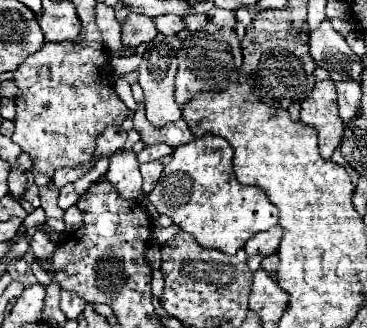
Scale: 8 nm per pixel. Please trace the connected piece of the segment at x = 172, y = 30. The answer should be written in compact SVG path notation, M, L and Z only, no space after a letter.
M161 14L161 16L155 16L153 22L155 22L157 32L161 32L161 34L165 34L165 36L177 34L177 32L181 32L183 26L185 26L185 22L181 20L181 16L177 16L177 14Z

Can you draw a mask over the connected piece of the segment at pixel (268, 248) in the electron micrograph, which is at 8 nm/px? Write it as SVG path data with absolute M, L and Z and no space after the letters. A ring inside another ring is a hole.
M273 226L273 228L269 228L267 232L255 234L255 236L245 244L245 252L247 252L249 256L253 256L253 254L269 256L269 254L275 254L275 252L279 250L279 242L281 242L281 228L279 228L279 226Z

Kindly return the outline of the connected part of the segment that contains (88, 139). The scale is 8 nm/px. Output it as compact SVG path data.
M87 28L81 32L81 38L77 42L61 42L53 44L47 42L43 48L35 54L31 54L13 74L13 82L19 88L19 94L13 98L17 112L15 112L15 132L11 136L13 142L21 146L31 158L33 168L41 174L53 176L57 168L75 168L79 164L85 164L95 150L95 136L99 136L105 126L109 124L121 124L127 118L127 106L119 100L119 96L113 92L113 70L109 64L107 50L103 50L101 32Z

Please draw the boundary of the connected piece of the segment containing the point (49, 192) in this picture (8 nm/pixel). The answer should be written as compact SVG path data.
M55 184L39 188L41 208L45 210L45 214L53 216L53 218L63 218L63 210L57 206L57 196L59 196L59 188Z

